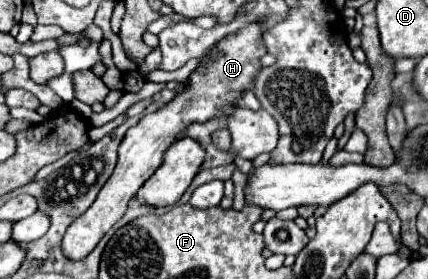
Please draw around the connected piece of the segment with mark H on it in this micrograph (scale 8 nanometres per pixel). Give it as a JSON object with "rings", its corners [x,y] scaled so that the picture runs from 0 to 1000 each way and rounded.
{"rings":[[[577,90],[572,104],[554,111],[549,125],[516,147],[516,161],[502,161],[488,190],[493,219],[474,240],[465,240],[442,276],[437,319],[414,341],[400,369],[376,384],[362,405],[334,412],[329,434],[306,455],[278,527],[278,577],[264,613],[264,634],[241,663],[236,692],[217,720],[217,735],[180,778],[147,849],[147,914],[166,935],[199,928],[227,871],[241,857],[241,842],[292,771],[297,728],[306,706],[315,706],[320,677],[357,627],[357,613],[376,591],[386,534],[423,484],[423,470],[456,434],[484,434],[502,412],[526,412],[535,391],[544,391],[549,362],[558,362],[563,326],[586,319],[586,290],[610,247],[605,211],[619,197],[619,161],[610,161],[610,118],[614,104],[605,90]]]}

